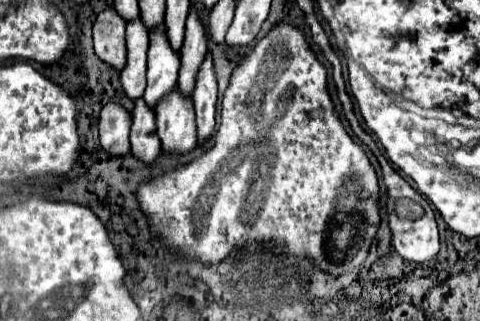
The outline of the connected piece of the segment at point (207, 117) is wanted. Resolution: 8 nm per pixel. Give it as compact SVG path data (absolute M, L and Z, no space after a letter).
M205 53L205 59L197 71L197 81L193 89L193 103L197 113L197 133L199 141L211 137L215 129L215 103L217 103L217 77L211 53Z

